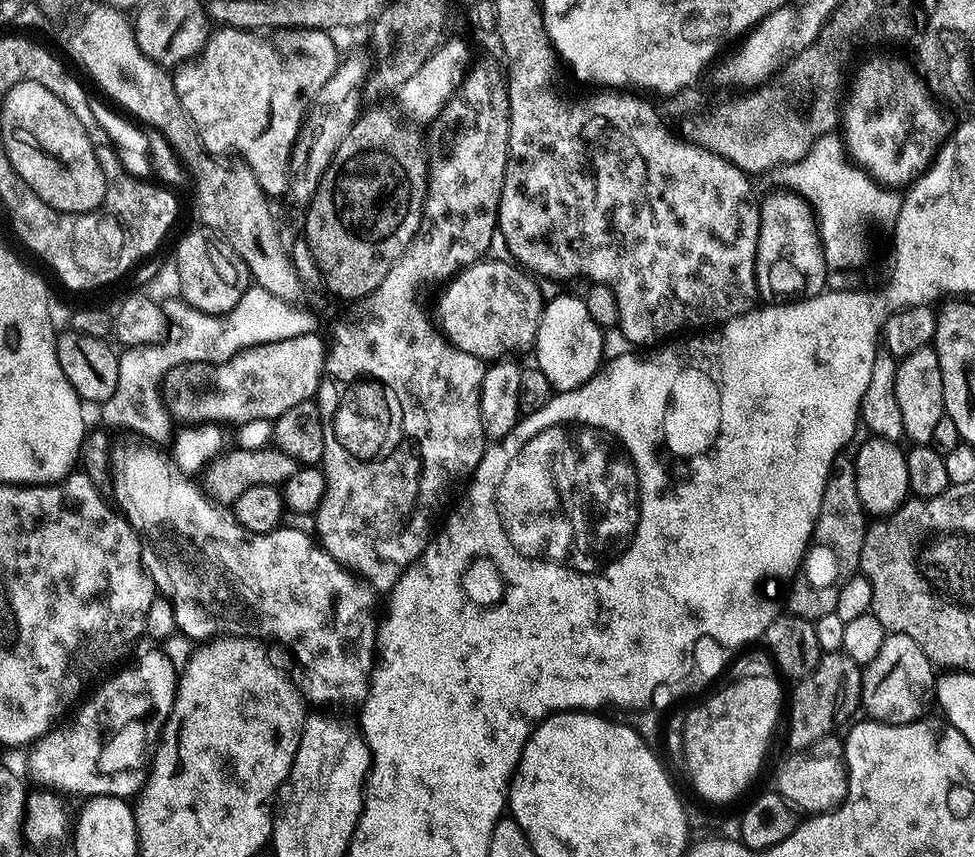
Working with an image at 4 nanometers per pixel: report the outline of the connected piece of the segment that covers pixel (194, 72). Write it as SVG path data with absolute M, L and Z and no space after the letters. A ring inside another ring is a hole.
M217 27L209 35L200 55L179 65L174 72L178 98L186 114L190 114L195 122L208 151L213 154L233 152L236 155L233 157L248 165L269 198L276 198L289 191L292 147L296 145L313 100L322 86L330 82L342 59L342 52L336 49L327 31L305 28L293 31L291 36L292 48L296 52L284 57L280 56L274 45L263 40L263 35Z

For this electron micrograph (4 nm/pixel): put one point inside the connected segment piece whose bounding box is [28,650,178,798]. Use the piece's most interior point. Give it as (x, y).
(105, 750)

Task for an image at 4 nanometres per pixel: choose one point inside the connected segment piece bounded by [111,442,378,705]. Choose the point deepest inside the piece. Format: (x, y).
(221, 580)

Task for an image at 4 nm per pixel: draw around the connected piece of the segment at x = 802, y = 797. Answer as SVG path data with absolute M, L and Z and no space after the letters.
M824 737L800 753L792 754L778 774L777 791L795 809L806 814L830 812L848 795L848 771L844 762L843 741Z

